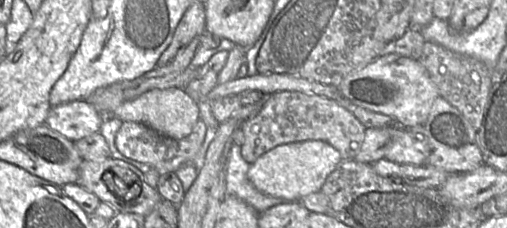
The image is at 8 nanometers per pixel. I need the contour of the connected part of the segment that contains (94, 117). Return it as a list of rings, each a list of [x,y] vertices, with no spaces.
[[[75,100],[50,108],[45,125],[71,141],[97,133],[105,117],[86,100]]]

